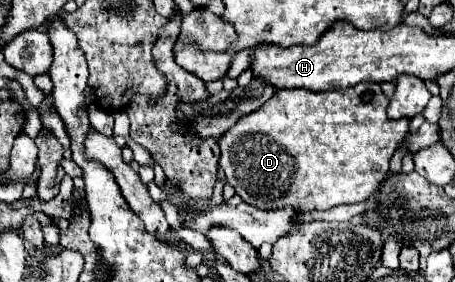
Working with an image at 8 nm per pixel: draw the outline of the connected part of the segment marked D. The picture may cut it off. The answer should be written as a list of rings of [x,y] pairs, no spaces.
[[[359,83],[355,87],[347,87],[347,89],[331,89],[331,91],[309,91],[309,89],[279,89],[273,99],[269,99],[259,111],[249,113],[245,117],[241,117],[231,129],[227,129],[221,137],[219,137],[219,149],[221,149],[221,157],[219,157],[219,167],[225,171],[227,183],[235,189],[235,193],[249,205],[259,207],[259,209],[275,209],[275,207],[283,207],[283,205],[295,205],[301,207],[303,211],[325,211],[325,209],[333,209],[337,205],[343,203],[361,203],[365,201],[369,195],[375,193],[375,189],[379,187],[379,183],[383,181],[383,177],[389,171],[389,159],[393,157],[397,145],[405,139],[405,135],[409,133],[409,119],[397,119],[391,121],[387,119],[387,105],[389,99],[383,95],[379,83]]]

